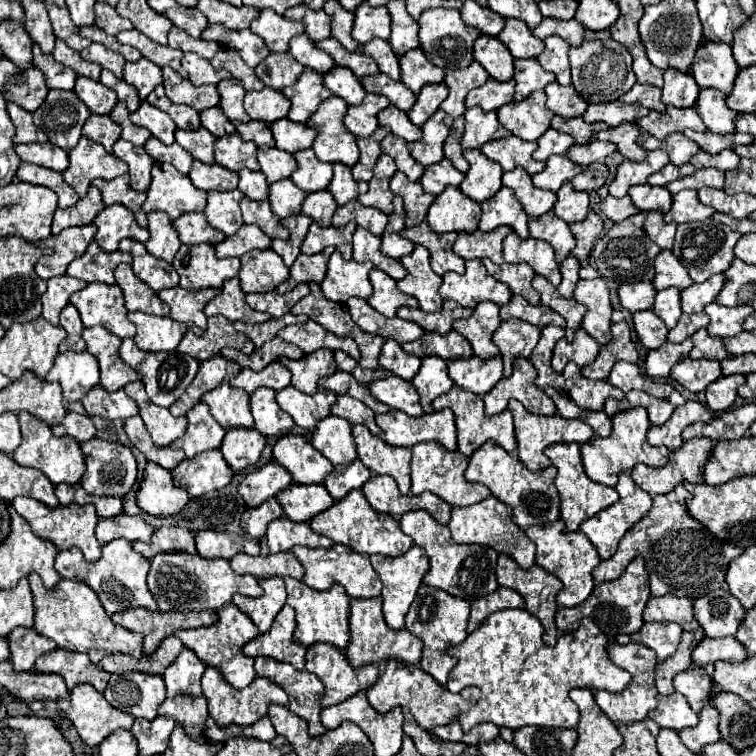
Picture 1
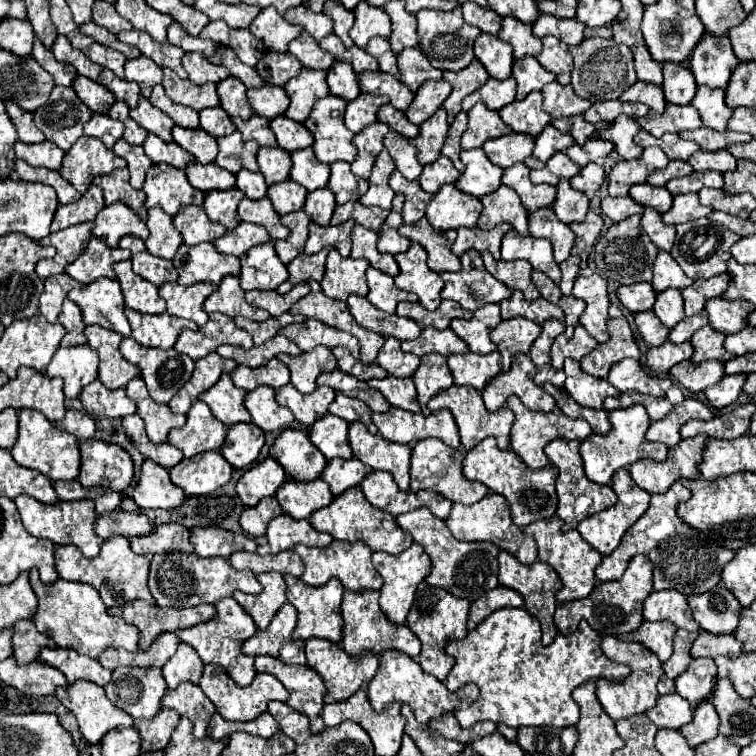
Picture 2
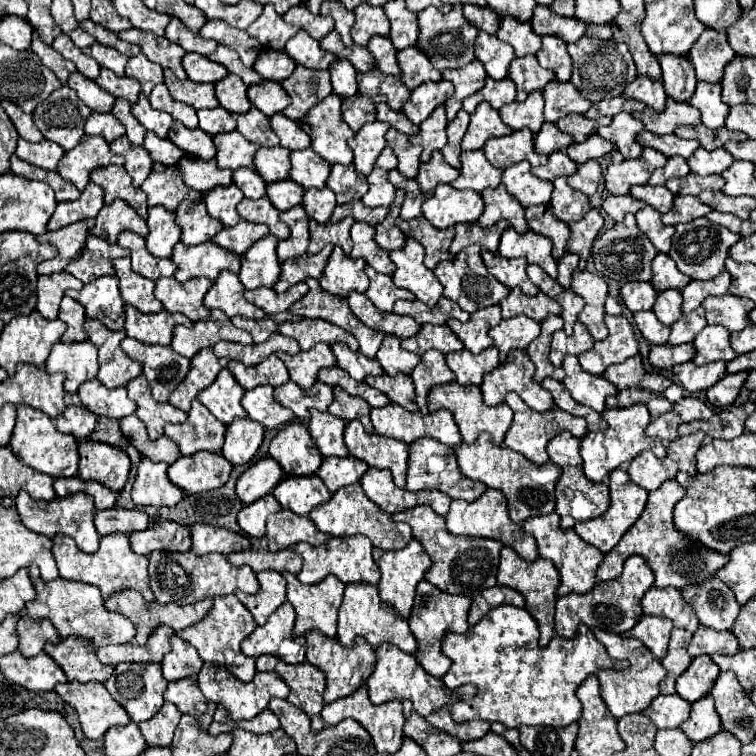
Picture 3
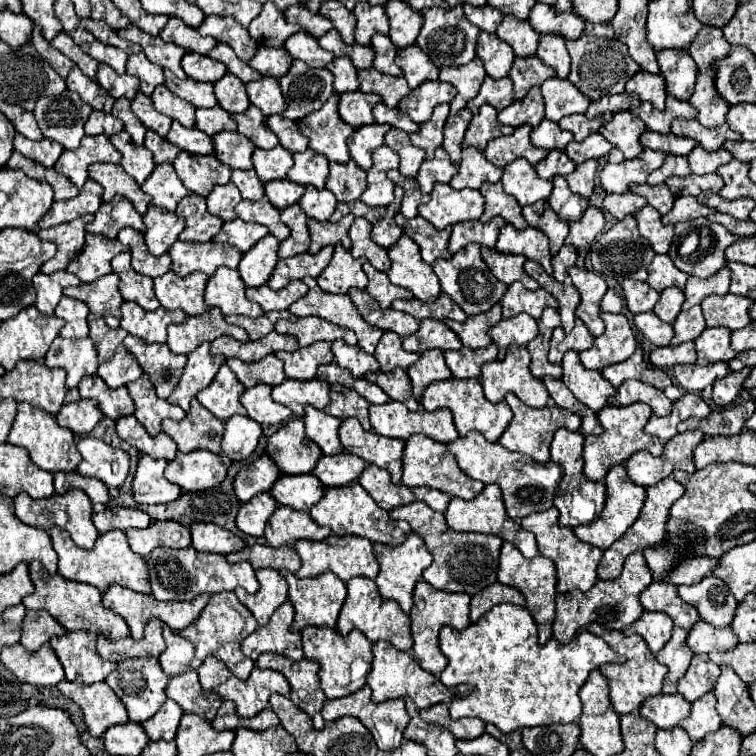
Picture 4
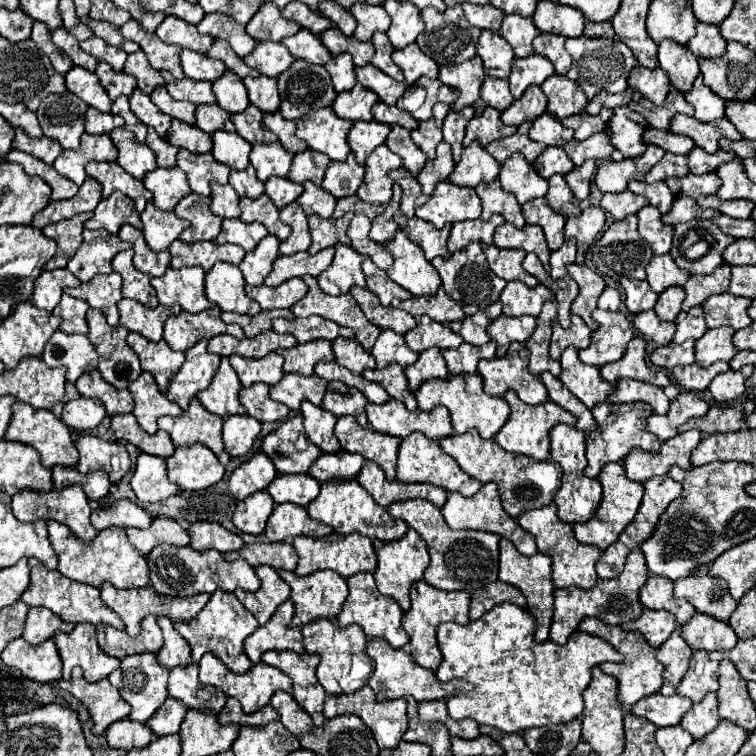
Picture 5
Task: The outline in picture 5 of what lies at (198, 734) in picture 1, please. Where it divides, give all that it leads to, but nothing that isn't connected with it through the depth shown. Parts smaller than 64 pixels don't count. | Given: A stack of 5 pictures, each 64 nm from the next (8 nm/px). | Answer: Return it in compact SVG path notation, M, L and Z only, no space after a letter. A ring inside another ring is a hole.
M196 664L188 666L188 668L174 668L170 672L168 694L172 698L184 702L186 708L206 712L206 714L210 714L210 712L218 714L226 704L226 696L218 688L200 684Z

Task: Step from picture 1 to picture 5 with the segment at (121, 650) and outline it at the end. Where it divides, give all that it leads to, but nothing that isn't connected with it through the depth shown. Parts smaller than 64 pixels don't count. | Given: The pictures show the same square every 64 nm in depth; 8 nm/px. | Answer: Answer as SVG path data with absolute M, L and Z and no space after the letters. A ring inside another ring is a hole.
M36 558L30 560L30 588L22 596L22 602L28 606L44 606L70 624L92 624L92 626L106 624L116 630L124 630L124 622L108 606L102 604L98 588L92 588L90 584L66 580L66 576L60 576L58 570L44 568L44 564L40 564Z

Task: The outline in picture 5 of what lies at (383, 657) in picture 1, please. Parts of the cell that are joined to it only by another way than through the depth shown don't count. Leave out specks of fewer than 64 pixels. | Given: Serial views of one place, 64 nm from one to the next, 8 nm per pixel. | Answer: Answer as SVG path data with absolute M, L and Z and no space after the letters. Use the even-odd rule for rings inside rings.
M360 572L360 574L356 574L356 576L350 576L346 582L348 582L350 594L348 594L348 598L346 598L344 606L342 606L342 612L336 616L338 628L348 628L350 624L358 624L358 626L364 630L364 634L366 634L368 640L384 638L384 640L388 640L394 648L404 648L404 646L408 644L408 638L410 638L410 636L408 636L406 630L402 628L404 612L402 612L402 608L398 606L398 602L392 600L392 598L382 596L382 594L378 592L376 584L374 584L374 576L368 574L368 572Z

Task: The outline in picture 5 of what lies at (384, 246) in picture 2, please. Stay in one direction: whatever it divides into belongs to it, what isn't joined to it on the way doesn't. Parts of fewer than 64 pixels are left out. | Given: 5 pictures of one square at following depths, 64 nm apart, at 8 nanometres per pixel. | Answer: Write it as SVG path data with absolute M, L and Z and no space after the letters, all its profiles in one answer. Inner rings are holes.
M398 184L392 186L392 200L390 204L386 206L384 214L376 216L376 220L372 220L372 230L370 230L370 238L378 244L388 244L388 240L392 240L398 232L398 224L392 220L392 216L398 212L398 206L400 206L400 196L402 196L402 188Z

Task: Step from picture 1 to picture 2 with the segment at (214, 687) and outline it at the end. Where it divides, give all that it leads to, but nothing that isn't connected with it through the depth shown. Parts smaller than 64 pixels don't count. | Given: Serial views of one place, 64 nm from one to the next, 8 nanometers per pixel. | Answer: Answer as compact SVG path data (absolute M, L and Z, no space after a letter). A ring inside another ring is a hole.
M208 664L204 668L204 674L200 678L200 688L208 696L208 700L214 704L216 712L224 720L238 720L238 722L256 720L260 714L264 714L268 710L268 702L270 700L280 700L280 702L286 702L288 700L286 688L272 674L256 674L256 678L252 680L250 686L240 688L240 686L236 686L232 682L232 678L224 672L224 668L214 666L214 664Z

